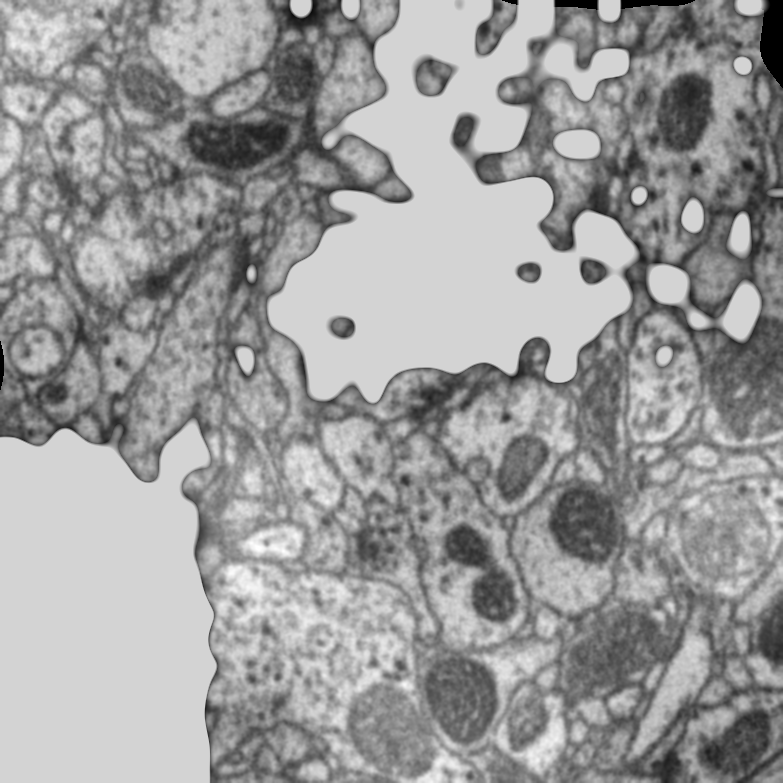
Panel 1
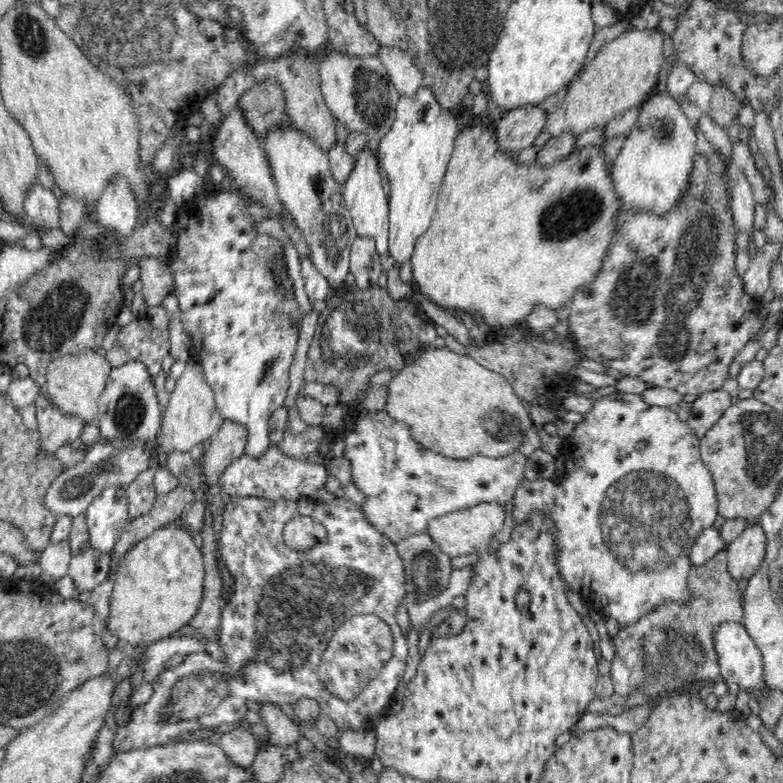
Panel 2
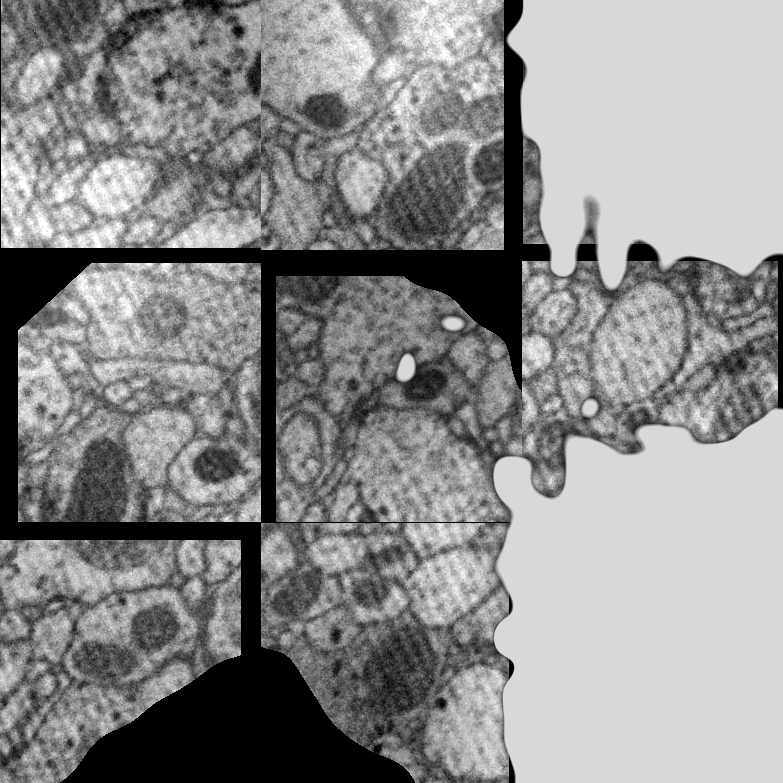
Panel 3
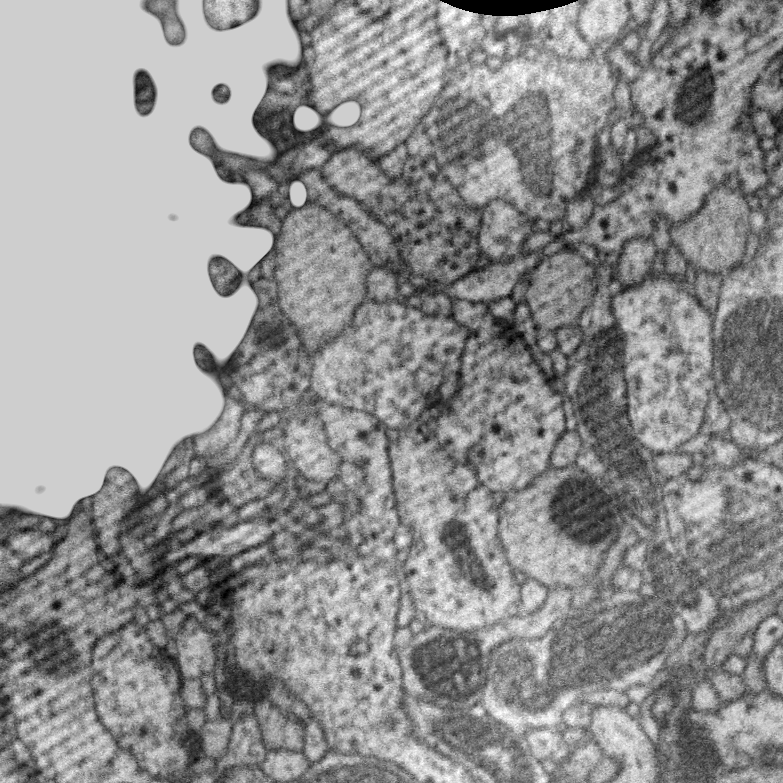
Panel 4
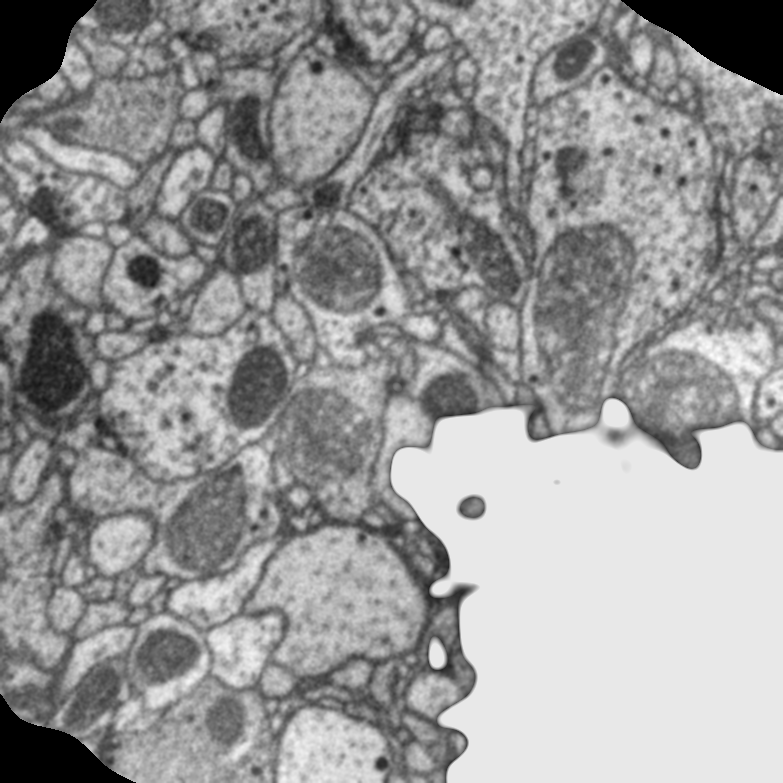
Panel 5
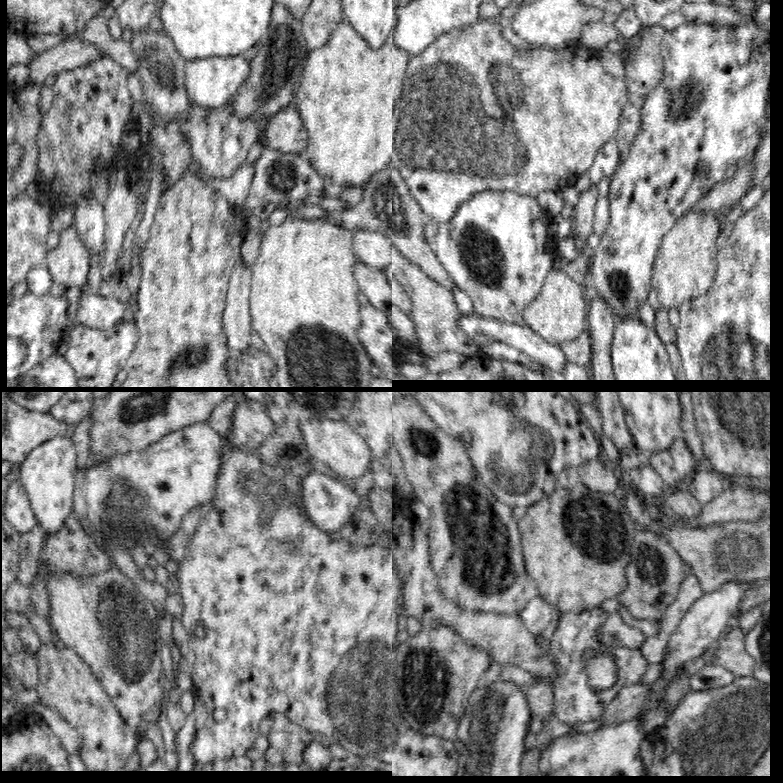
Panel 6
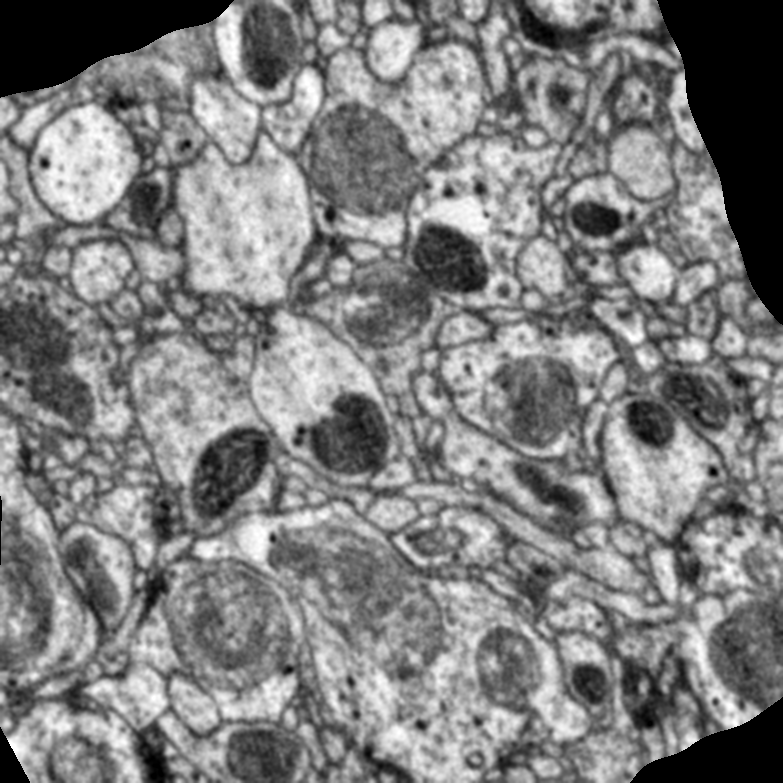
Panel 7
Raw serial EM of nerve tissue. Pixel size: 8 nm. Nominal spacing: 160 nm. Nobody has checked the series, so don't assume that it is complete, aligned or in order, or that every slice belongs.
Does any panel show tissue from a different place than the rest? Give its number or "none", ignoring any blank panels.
none

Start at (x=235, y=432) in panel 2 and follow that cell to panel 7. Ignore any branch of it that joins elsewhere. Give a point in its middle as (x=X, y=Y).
(x=464, y=326)

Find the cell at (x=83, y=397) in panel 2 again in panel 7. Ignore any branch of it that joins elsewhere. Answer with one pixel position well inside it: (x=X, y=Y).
(x=638, y=155)

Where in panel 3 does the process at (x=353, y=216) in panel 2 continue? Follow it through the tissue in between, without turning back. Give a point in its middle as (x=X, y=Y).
(x=210, y=241)

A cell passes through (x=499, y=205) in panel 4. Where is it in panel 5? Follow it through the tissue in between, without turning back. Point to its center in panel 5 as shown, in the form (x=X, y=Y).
(x=183, y=404)

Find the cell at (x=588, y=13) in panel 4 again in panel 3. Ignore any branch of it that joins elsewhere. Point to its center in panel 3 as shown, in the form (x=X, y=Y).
(x=112, y=186)

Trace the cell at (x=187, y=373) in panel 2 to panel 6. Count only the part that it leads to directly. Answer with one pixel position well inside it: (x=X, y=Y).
(x=561, y=312)

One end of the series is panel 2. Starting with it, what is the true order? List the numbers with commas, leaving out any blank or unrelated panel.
2, 3, 5, 7, 6, 1, 4

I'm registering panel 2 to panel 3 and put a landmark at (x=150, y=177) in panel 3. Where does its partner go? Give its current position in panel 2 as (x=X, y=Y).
(x=293, y=162)

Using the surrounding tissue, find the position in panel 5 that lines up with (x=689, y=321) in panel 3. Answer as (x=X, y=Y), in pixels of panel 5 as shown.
(x=354, y=79)

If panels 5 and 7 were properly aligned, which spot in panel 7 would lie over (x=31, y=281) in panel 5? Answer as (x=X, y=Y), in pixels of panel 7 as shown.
(x=662, y=129)

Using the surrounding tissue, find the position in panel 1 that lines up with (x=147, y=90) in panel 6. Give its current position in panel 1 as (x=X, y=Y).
(x=150, y=129)

